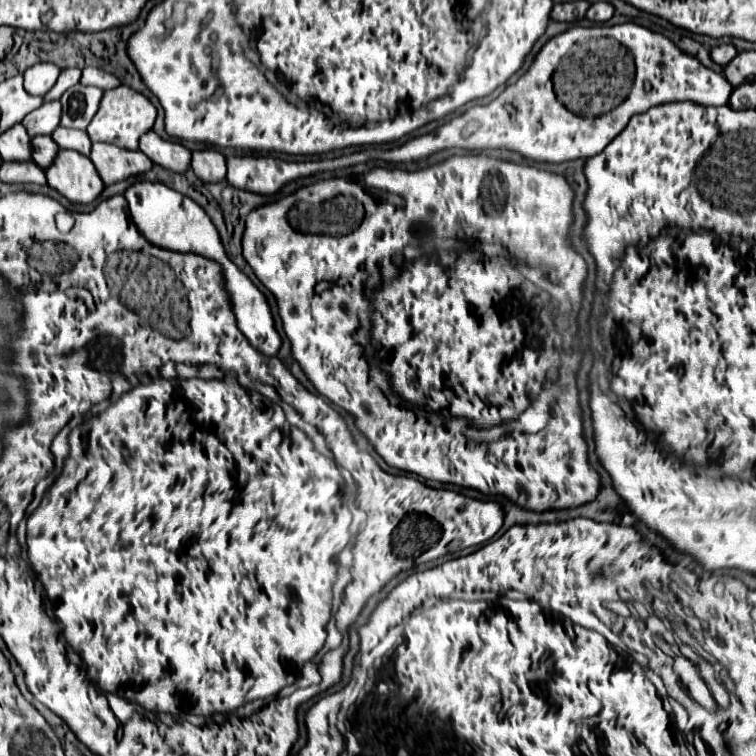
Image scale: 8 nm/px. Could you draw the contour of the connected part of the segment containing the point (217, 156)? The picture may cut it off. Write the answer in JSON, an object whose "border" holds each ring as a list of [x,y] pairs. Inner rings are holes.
{"border":[[[215,149],[195,151],[191,169],[205,183],[219,183],[219,181],[223,181],[227,177],[225,157],[219,151],[215,151]]]}

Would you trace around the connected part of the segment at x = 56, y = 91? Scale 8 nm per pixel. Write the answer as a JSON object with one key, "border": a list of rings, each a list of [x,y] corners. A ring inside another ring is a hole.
{"border":[[[63,69],[61,71],[61,75],[59,75],[59,79],[57,79],[57,83],[51,87],[51,91],[45,95],[45,101],[55,101],[55,99],[59,99],[69,87],[73,87],[73,85],[77,85],[79,83],[79,79],[81,79],[81,69]]]}

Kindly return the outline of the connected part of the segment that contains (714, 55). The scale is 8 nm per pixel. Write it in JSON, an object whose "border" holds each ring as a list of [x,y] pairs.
{"border":[[[719,45],[719,47],[715,47],[715,49],[711,49],[711,59],[715,61],[715,63],[719,63],[719,65],[727,65],[727,63],[731,63],[733,59],[735,59],[735,55],[737,55],[739,51],[735,49],[735,45]]]}

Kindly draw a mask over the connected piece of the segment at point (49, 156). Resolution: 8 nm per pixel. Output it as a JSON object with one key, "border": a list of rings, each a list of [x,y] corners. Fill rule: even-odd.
{"border":[[[37,135],[31,139],[31,149],[33,149],[33,161],[37,165],[41,165],[43,169],[51,165],[51,161],[55,159],[59,147],[55,145],[55,141],[51,141],[49,135]]]}

